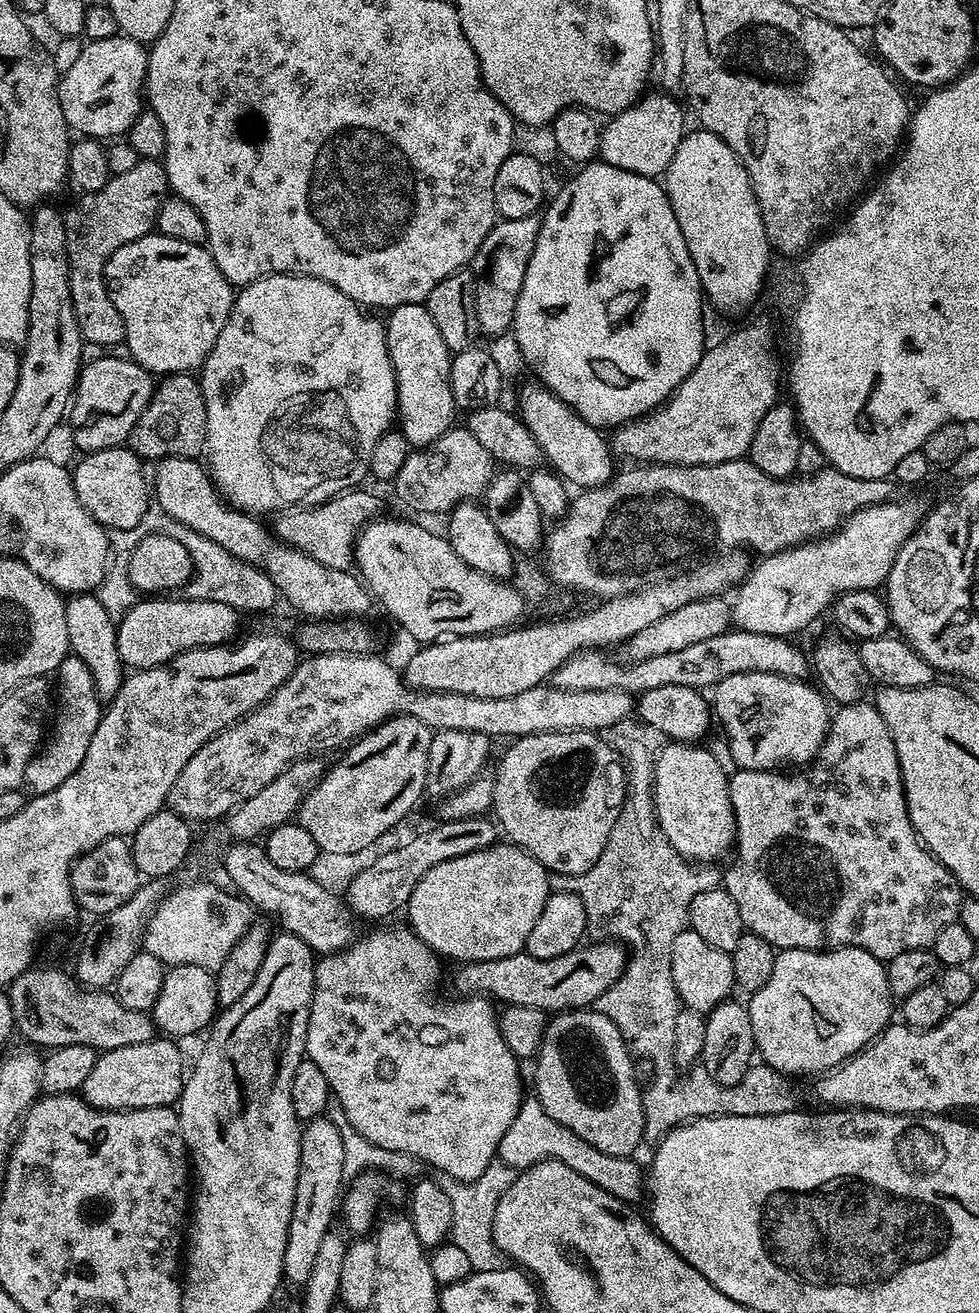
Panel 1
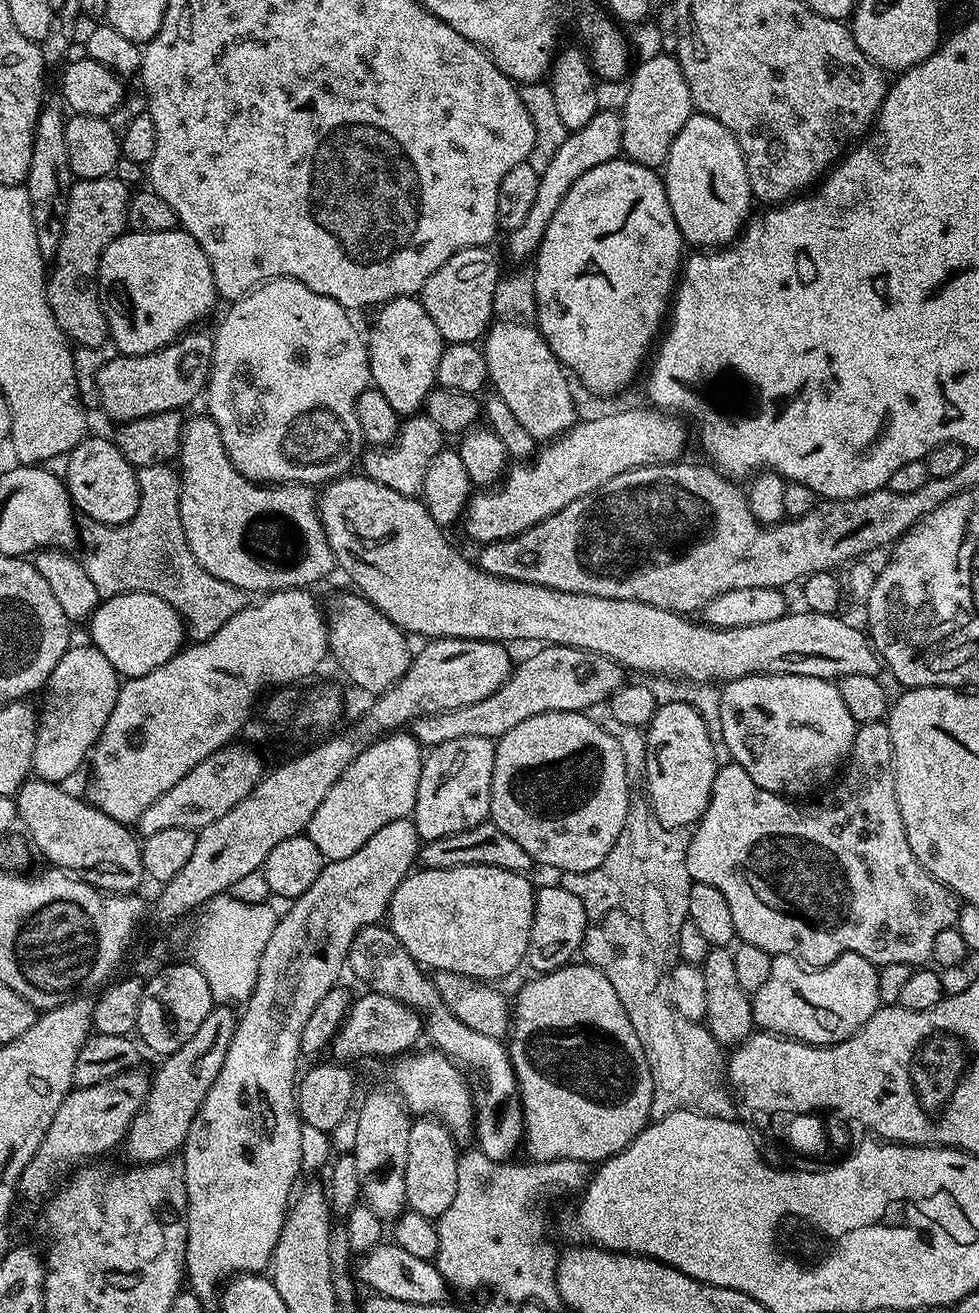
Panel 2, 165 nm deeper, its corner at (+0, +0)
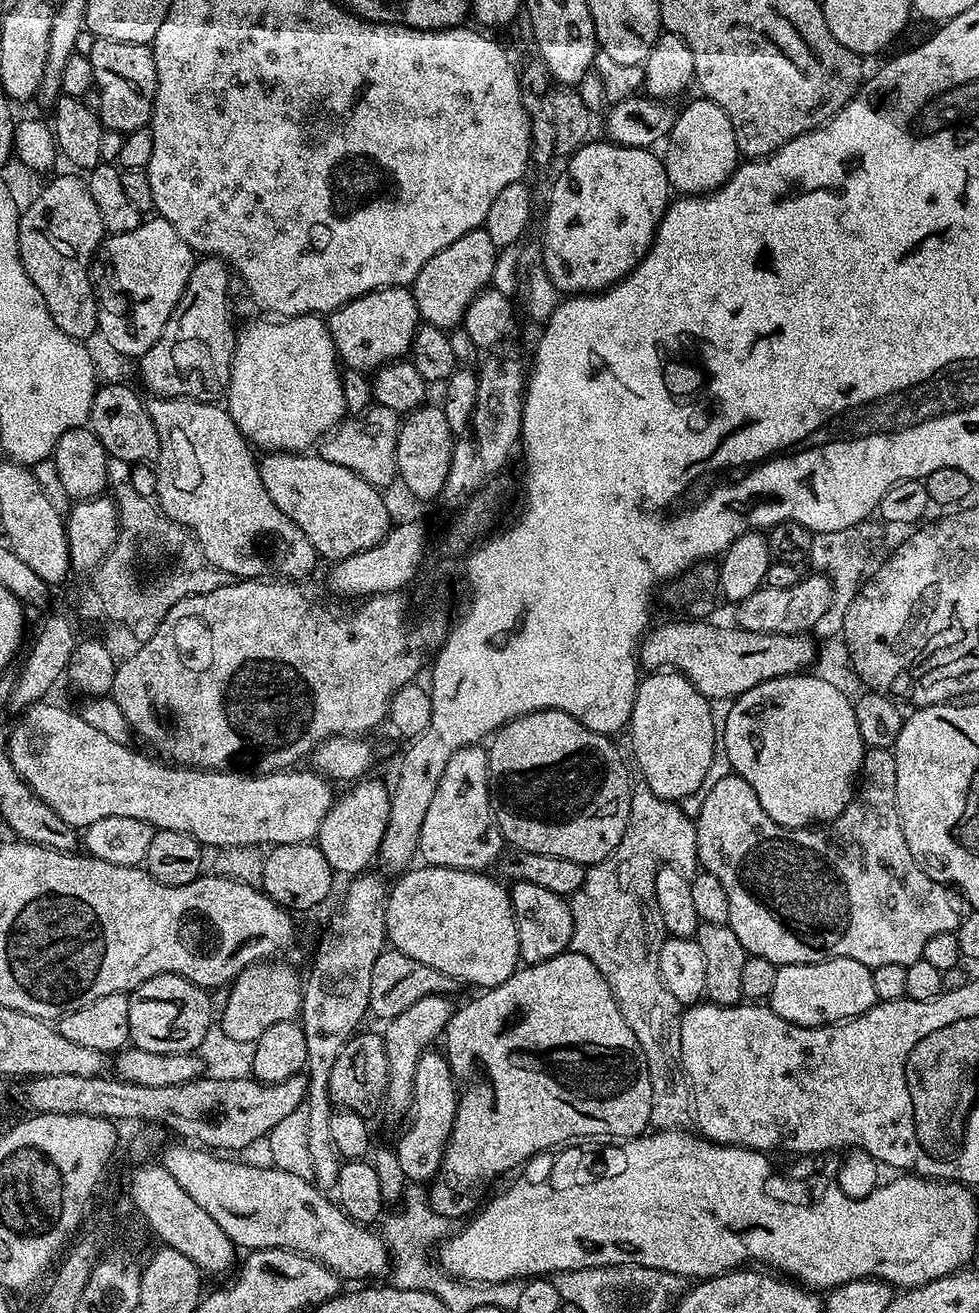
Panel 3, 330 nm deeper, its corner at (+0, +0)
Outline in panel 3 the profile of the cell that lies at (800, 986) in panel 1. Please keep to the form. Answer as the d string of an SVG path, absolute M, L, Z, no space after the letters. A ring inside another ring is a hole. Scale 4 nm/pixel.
M850 958L823 960L817 964L782 964L777 967L770 1007L778 1018L798 1026L817 1028L823 1024L838 1024L869 1012L877 1003L872 969Z

